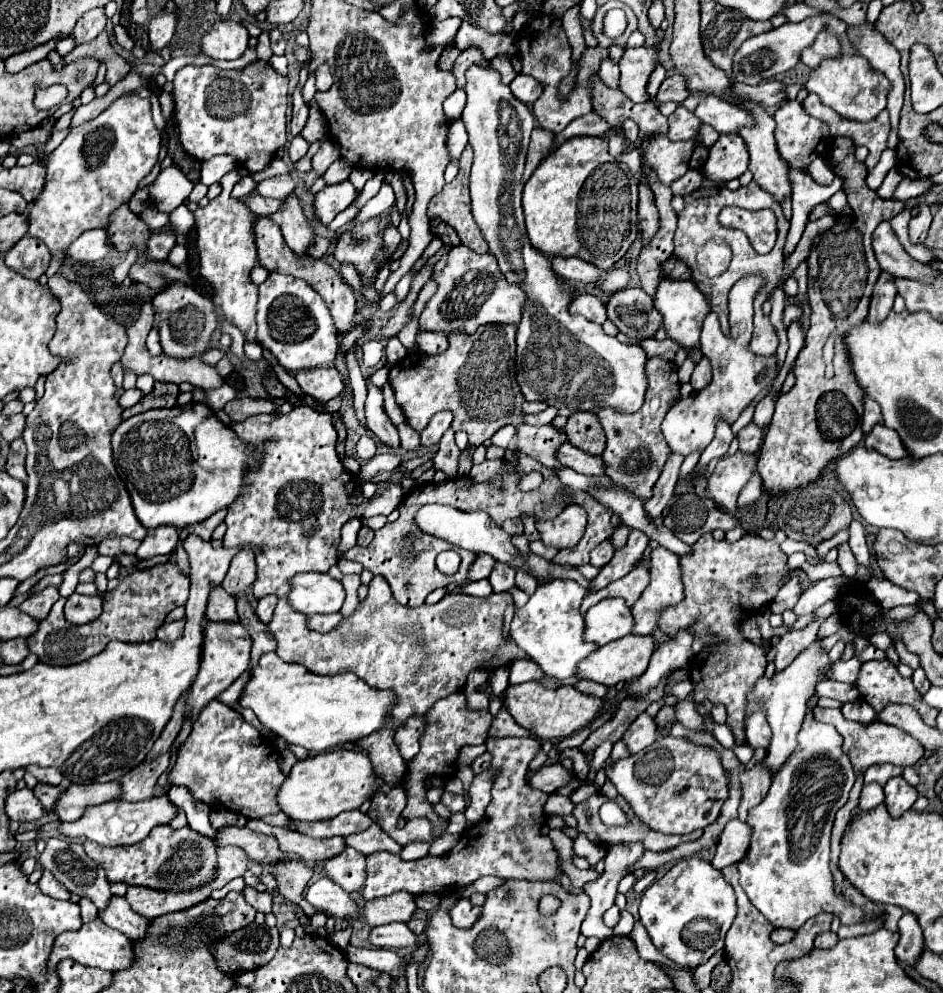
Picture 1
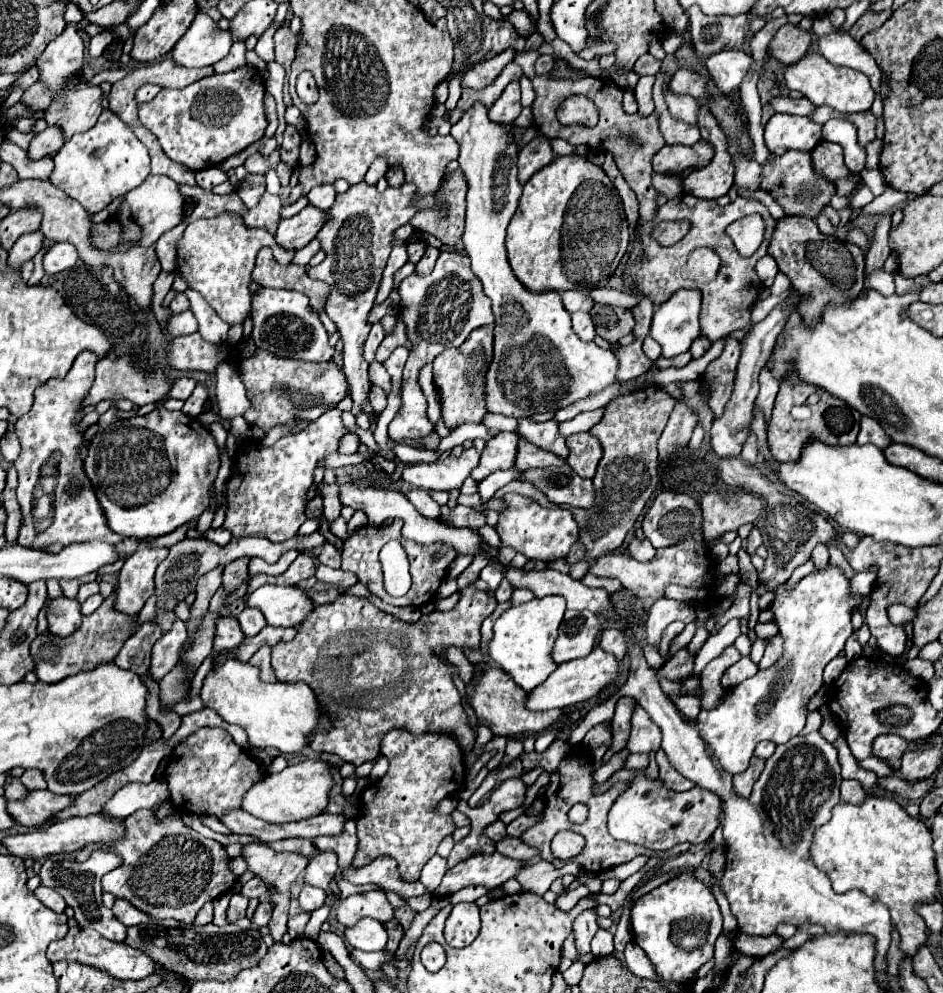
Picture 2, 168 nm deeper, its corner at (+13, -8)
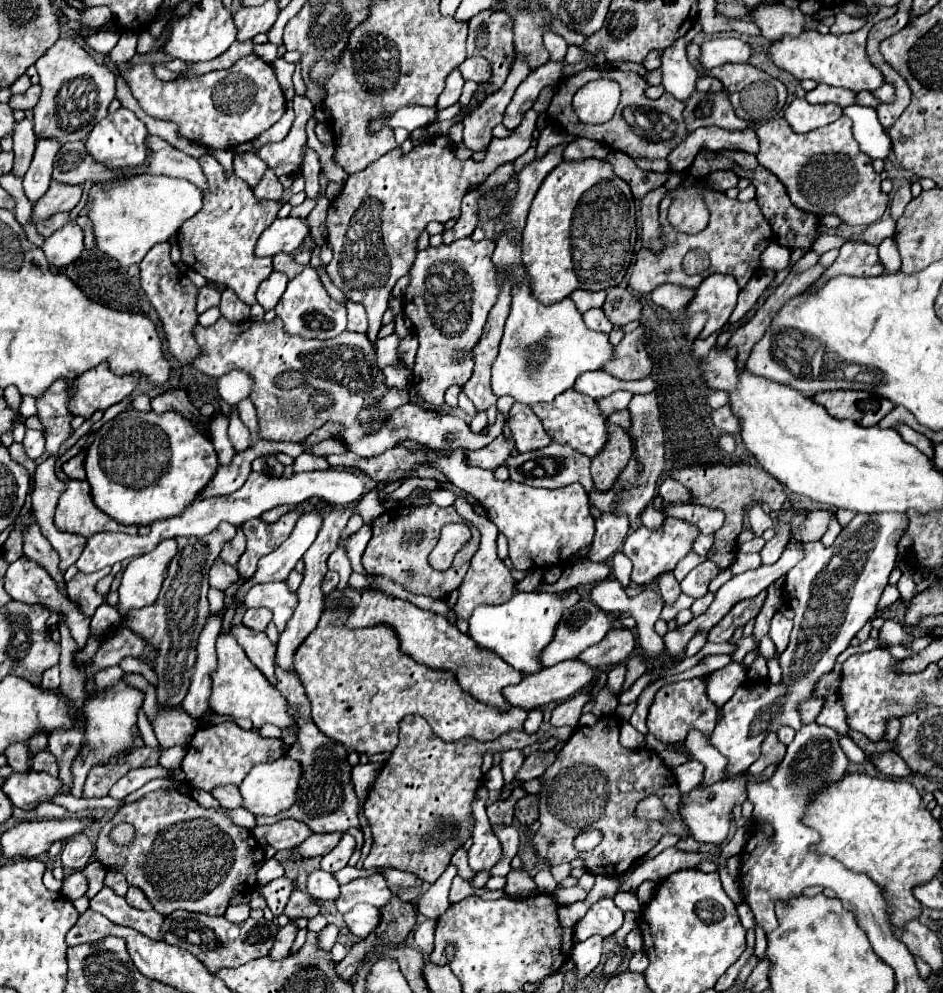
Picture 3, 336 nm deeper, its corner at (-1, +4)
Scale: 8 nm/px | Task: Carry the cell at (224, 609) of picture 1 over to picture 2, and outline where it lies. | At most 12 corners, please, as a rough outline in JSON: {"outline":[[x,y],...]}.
{"outline":[[221,618],[213,650],[239,648],[245,634],[235,618]]}

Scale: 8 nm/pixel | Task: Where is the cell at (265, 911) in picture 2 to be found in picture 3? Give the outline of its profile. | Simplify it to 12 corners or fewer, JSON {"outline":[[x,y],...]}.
{"outline":[[295,888],[283,914],[289,918],[313,918],[319,904]]}

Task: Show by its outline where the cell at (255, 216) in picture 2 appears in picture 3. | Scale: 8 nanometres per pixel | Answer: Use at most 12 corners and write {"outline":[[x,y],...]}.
{"outline":[[273,170],[253,188],[259,200],[283,202],[283,184]]}

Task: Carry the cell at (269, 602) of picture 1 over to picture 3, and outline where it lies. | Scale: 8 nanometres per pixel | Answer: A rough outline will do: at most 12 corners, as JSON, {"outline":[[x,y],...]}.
{"outline":[[255,608],[245,612],[243,624],[261,630],[273,618],[271,610]]}

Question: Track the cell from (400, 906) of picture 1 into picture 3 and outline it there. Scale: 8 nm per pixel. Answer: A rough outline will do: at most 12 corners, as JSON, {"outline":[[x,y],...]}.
{"outline":[[383,874],[341,886],[337,910],[385,906],[393,898]]}

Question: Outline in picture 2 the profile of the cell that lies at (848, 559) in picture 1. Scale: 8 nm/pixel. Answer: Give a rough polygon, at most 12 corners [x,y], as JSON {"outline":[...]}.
{"outline":[[827,546],[813,548],[815,568],[825,568],[829,562]]}

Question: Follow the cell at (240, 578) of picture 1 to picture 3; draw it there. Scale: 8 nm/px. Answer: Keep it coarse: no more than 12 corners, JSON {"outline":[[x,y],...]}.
{"outline":[[303,506],[275,524],[251,518],[241,526],[247,548],[237,562],[243,578],[261,556],[289,538]]}

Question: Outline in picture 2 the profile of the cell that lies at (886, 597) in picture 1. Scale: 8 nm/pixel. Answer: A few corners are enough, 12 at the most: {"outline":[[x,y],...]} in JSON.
{"outline":[[903,604],[889,606],[889,620],[905,624],[913,620],[913,610]]}

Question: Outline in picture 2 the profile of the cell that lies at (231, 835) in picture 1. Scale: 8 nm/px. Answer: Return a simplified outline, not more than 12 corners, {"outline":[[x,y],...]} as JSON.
{"outline":[[243,846],[243,858],[273,892],[269,932],[287,932],[289,888],[309,858]]}

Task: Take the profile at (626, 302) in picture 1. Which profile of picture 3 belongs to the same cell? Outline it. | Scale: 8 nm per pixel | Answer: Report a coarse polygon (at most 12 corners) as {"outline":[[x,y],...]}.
{"outline":[[615,286],[603,312],[615,326],[641,318],[641,302]]}

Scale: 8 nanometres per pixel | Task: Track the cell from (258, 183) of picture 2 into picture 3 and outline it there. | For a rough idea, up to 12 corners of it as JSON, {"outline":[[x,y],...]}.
{"outline":[[245,152],[233,162],[235,176],[251,188],[267,172],[259,156]]}

